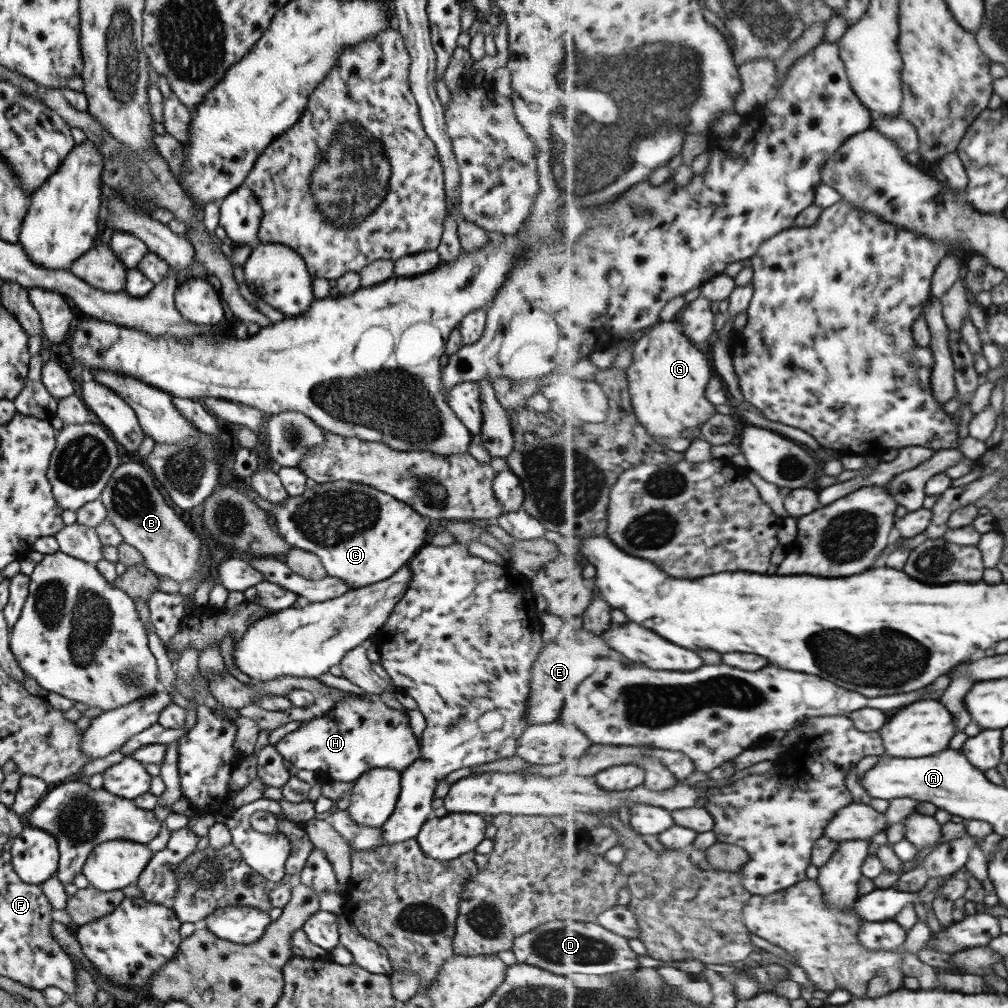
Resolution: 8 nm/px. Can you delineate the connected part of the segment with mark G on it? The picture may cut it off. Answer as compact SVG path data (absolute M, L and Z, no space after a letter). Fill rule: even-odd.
M660 321L636 342L633 364L629 367L627 377L638 421L650 435L681 438L683 430L692 430L699 424L703 426L717 414L715 404L707 395L714 372L709 359L710 356L701 352L672 321Z

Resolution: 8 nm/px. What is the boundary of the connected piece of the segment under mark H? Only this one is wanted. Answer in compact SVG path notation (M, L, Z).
M345 694L323 715L302 721L297 730L285 734L274 747L285 761L298 770L315 772L320 781L352 782L375 767L405 770L420 754L417 745L406 714L385 706L377 695L357 699Z

